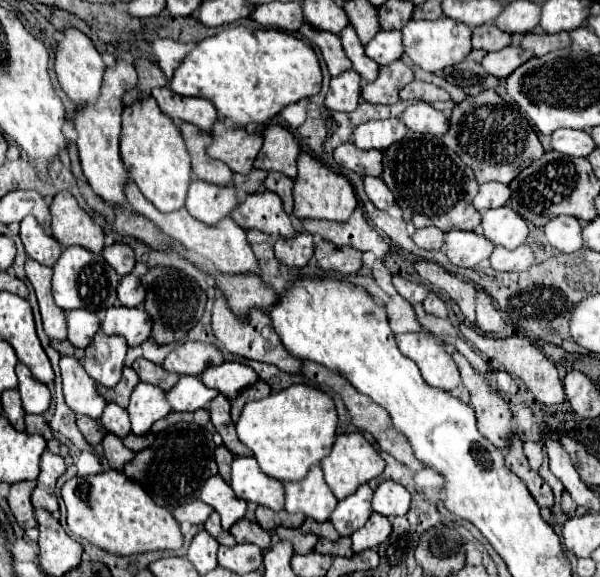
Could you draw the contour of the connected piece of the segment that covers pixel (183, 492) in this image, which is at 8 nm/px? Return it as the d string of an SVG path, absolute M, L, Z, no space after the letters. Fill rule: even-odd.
M170 413L158 425L168 427L156 435L148 449L138 451L136 457L124 465L124 475L140 483L156 505L172 511L174 507L196 499L202 483L218 473L214 461L216 445L212 433L206 429L208 423L196 423L196 413Z

